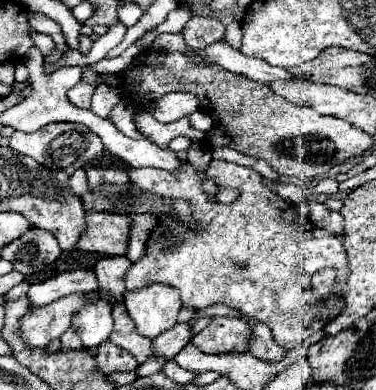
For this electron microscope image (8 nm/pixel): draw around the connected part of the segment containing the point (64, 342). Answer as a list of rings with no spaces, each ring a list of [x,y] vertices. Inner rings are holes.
[[[74,329],[66,331],[66,333],[60,337],[60,349],[84,349],[84,345],[80,343],[80,337],[76,335]]]

